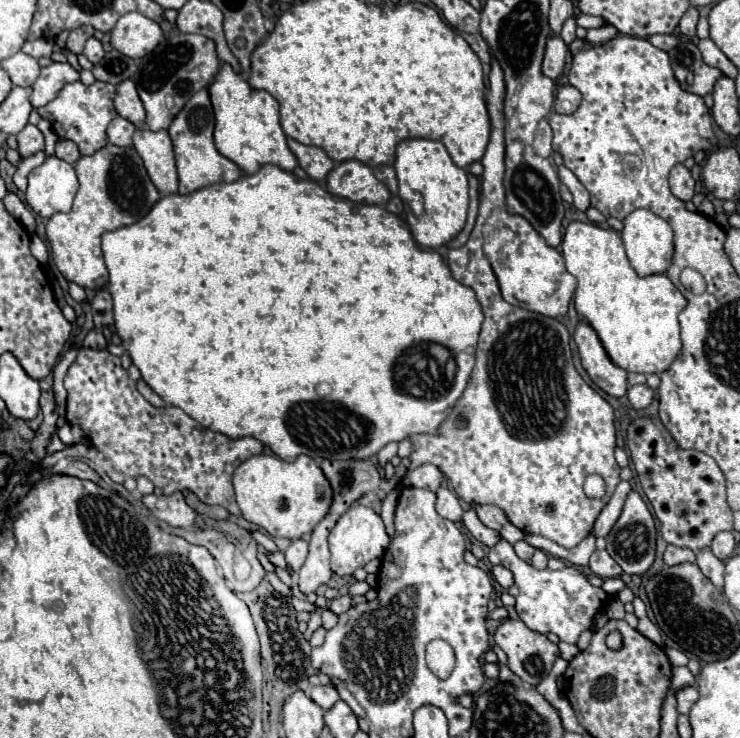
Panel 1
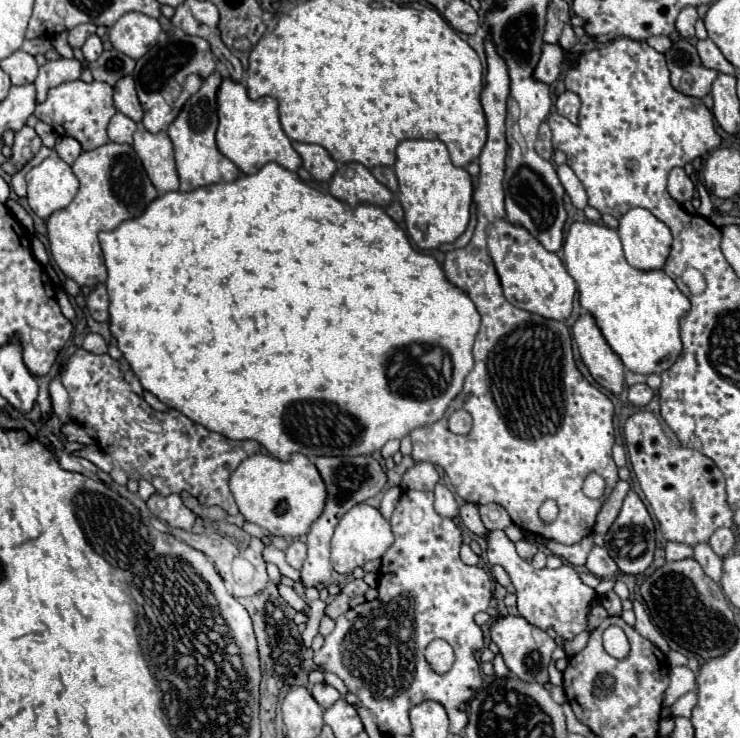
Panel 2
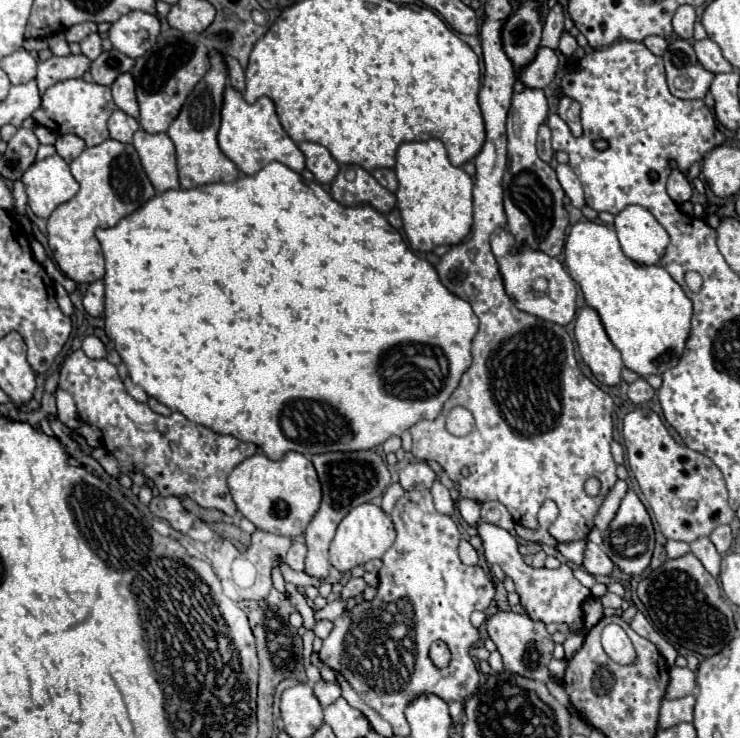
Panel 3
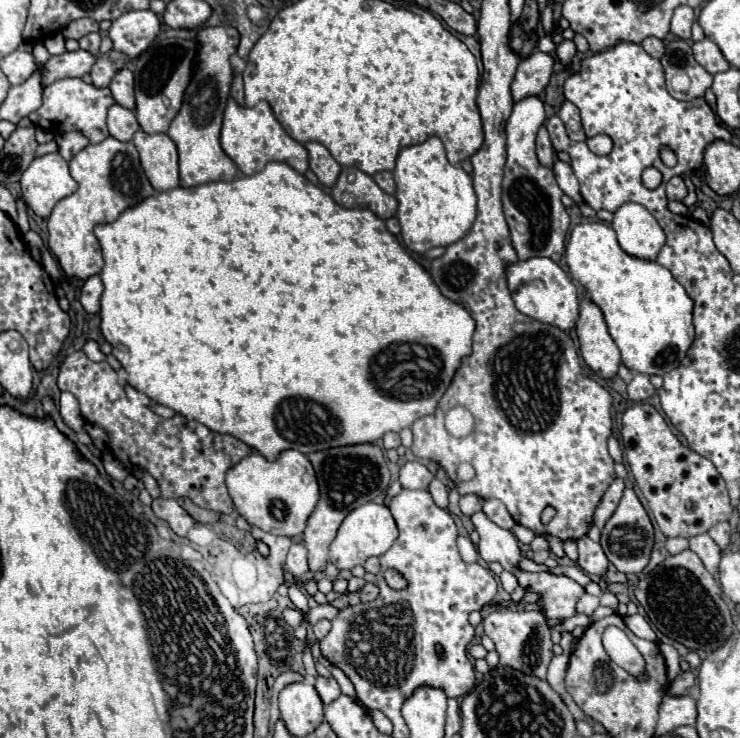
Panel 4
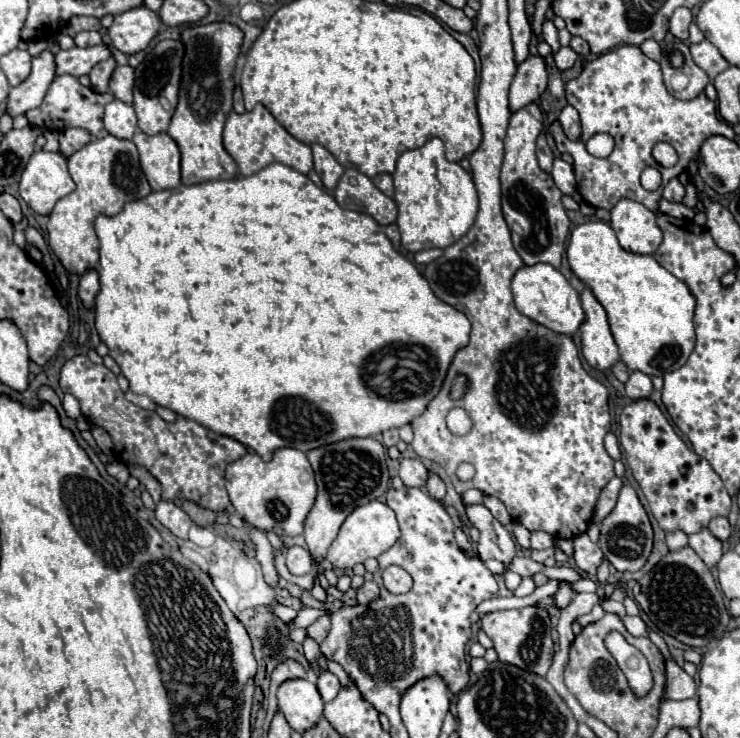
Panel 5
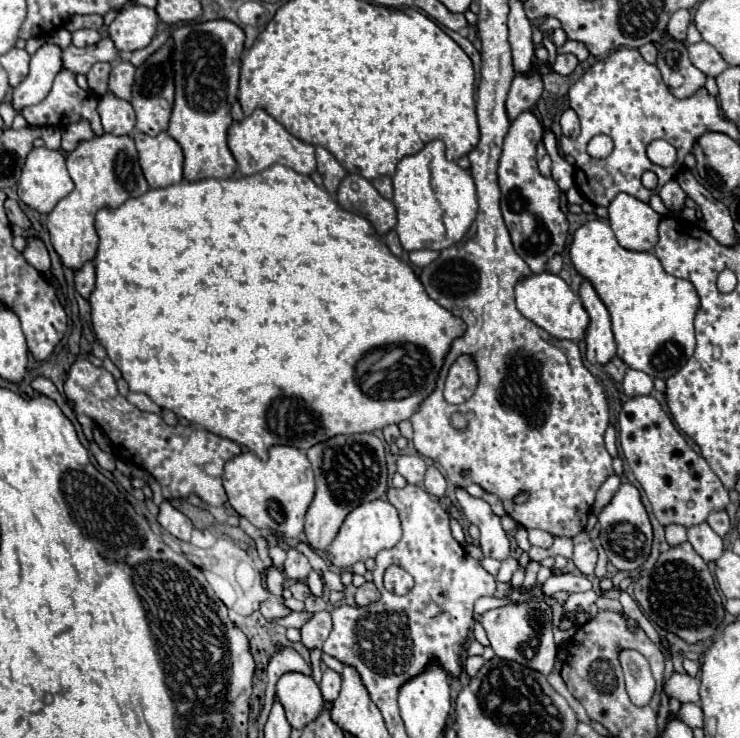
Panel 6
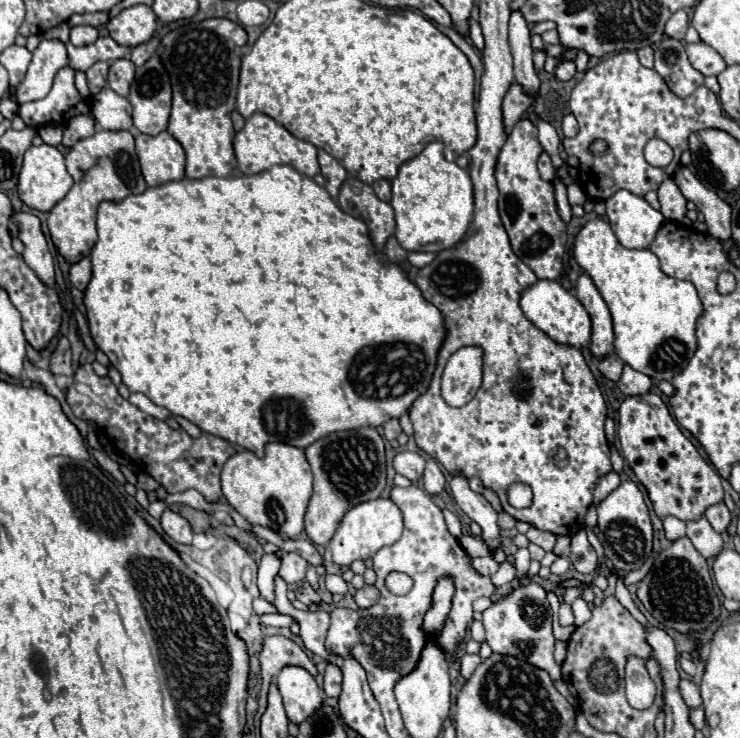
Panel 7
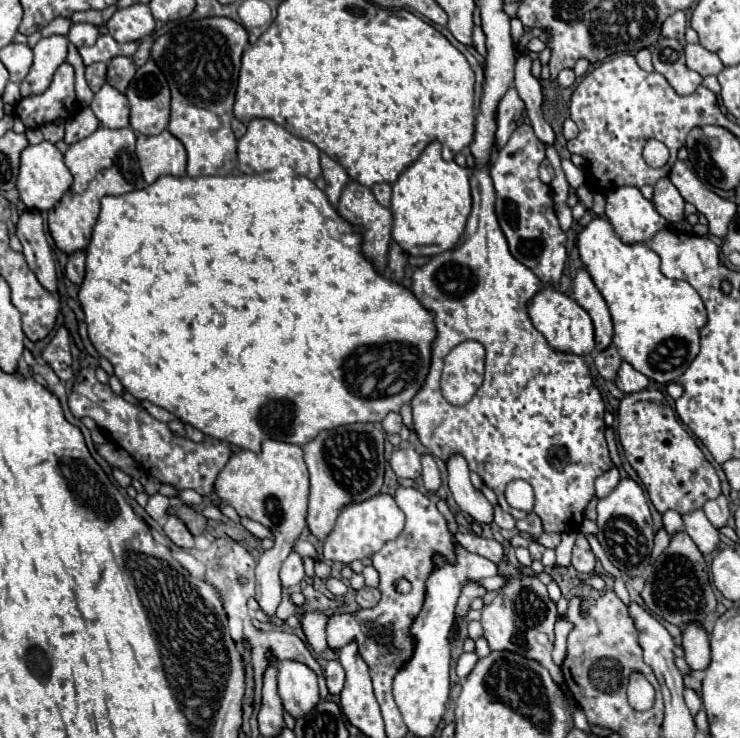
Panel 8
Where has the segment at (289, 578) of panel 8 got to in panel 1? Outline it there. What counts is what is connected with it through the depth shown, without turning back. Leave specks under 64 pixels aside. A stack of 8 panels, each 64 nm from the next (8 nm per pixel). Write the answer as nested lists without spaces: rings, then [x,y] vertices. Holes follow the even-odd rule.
[[[302,538],[294,540],[294,542],[290,544],[290,548],[286,550],[286,562],[288,562],[288,566],[290,566],[294,572],[300,570],[300,566],[302,566],[304,560],[306,560],[306,556],[308,556],[308,542],[302,540]]]

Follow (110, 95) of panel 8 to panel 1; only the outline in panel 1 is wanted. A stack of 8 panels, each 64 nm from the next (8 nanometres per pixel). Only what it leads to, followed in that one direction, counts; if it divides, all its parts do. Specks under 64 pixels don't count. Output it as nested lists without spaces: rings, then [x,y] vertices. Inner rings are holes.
[[[116,116],[110,124],[108,124],[108,140],[116,146],[132,146],[132,134],[134,134],[136,126],[122,118],[122,116]]]

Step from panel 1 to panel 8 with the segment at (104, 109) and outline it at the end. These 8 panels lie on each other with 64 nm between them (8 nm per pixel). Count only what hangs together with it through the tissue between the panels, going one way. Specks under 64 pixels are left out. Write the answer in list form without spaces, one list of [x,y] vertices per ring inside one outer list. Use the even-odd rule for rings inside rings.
[[[64,62],[64,64],[58,66],[50,88],[48,88],[46,92],[42,92],[42,94],[22,98],[22,100],[14,106],[14,116],[20,118],[26,128],[38,128],[38,126],[42,126],[42,124],[46,124],[46,122],[66,118],[66,116],[74,110],[74,102],[76,102],[76,94],[74,94],[74,68],[72,68],[68,62]]]

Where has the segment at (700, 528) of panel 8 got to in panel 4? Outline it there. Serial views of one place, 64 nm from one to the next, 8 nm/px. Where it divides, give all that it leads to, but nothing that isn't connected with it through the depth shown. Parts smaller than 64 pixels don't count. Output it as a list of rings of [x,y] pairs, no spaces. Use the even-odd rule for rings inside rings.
[[[710,534],[692,536],[692,538],[690,538],[690,550],[694,550],[694,552],[702,558],[702,562],[704,562],[704,566],[706,566],[706,570],[708,570],[710,574],[714,574],[714,572],[718,570],[718,562],[720,562],[722,550],[720,550],[718,544],[710,538]]]

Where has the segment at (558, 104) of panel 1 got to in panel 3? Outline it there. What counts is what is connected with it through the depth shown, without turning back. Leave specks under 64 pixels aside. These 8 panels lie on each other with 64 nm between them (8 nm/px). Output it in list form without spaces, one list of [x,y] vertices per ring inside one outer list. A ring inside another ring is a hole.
[[[564,96],[560,100],[560,106],[558,106],[558,116],[568,124],[572,136],[582,136],[582,126],[580,126],[580,106],[576,100]]]

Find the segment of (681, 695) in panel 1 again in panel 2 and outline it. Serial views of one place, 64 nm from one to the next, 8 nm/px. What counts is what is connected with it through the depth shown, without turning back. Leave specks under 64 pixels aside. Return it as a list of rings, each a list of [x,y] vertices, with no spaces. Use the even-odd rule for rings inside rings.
[[[688,692],[688,694],[680,696],[670,708],[662,708],[662,718],[678,718],[678,716],[690,718],[694,706],[696,706],[696,694]]]

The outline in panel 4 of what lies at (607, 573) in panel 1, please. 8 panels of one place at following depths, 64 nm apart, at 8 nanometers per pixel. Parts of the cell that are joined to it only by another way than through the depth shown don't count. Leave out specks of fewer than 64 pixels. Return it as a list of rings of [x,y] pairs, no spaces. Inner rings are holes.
[[[588,536],[576,540],[578,544],[578,566],[590,574],[600,576],[608,568],[608,558],[598,542],[592,542]]]

